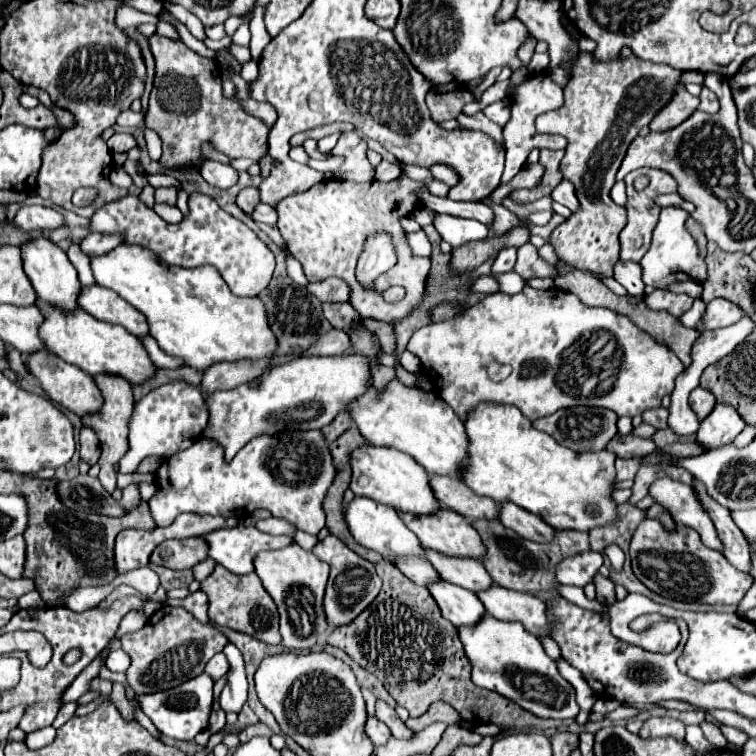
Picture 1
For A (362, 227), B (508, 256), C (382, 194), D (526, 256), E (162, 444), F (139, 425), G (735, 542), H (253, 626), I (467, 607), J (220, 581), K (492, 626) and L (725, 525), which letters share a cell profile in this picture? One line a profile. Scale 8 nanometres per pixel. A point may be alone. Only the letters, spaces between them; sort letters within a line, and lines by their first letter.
A C
B
D
E F
G L
H J
I
K

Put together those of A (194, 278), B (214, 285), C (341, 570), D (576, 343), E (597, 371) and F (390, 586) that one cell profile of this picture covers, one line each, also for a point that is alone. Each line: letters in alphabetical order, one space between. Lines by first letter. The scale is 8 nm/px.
A B
C
D E
F

